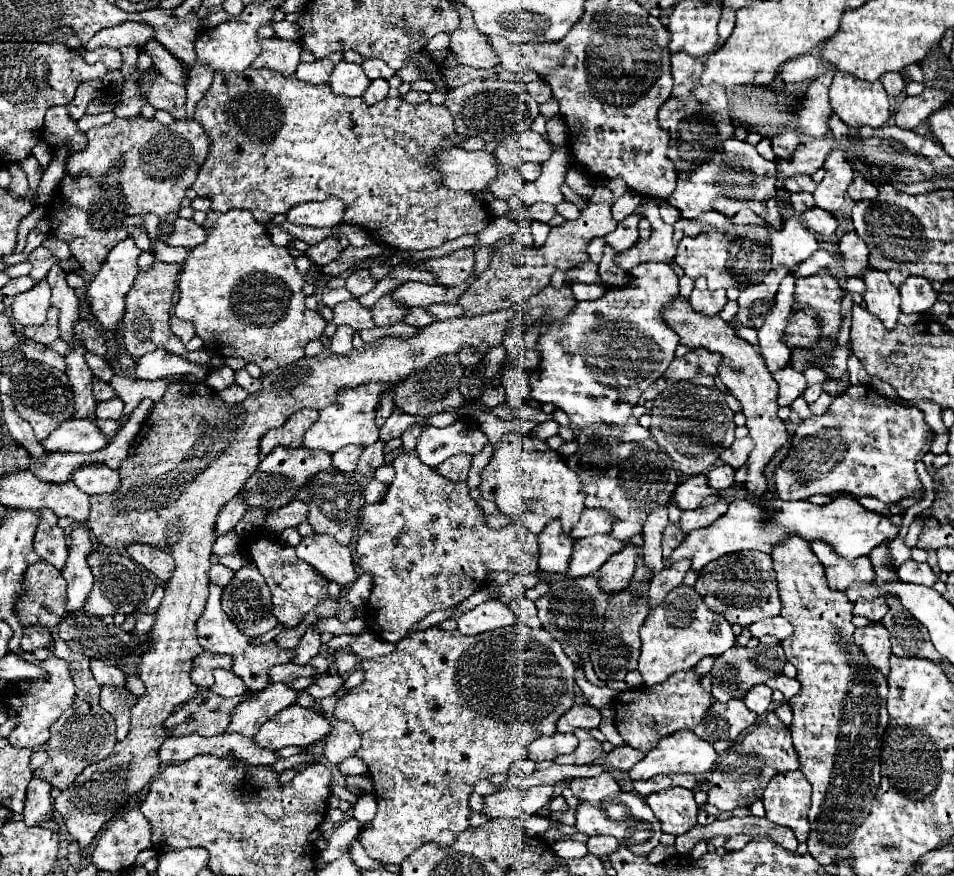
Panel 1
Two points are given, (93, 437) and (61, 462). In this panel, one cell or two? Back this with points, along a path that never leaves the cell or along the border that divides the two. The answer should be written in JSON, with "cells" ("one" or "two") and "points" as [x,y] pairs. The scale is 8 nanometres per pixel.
{"cells":"two","points":[[47,454],[55,454],[55,452],[90,454]]}

